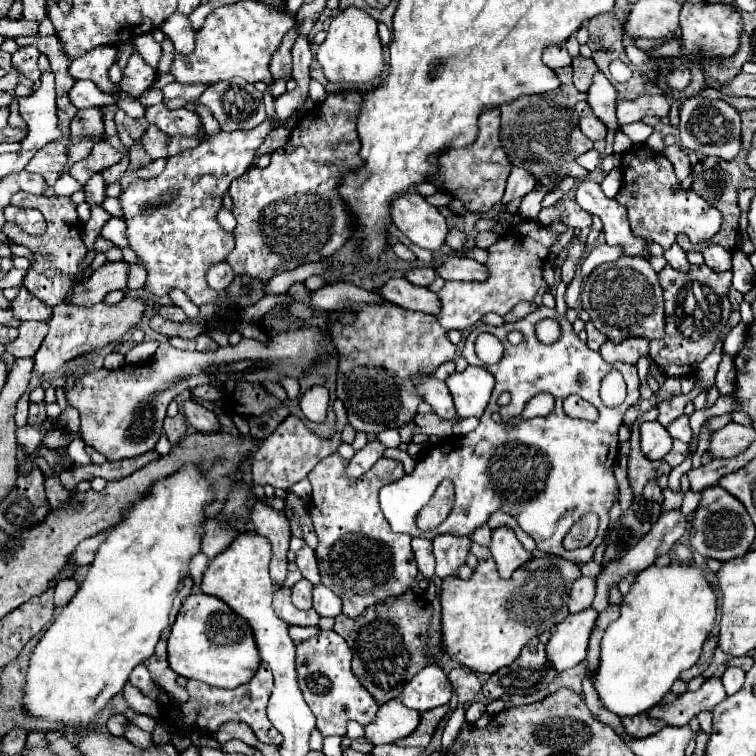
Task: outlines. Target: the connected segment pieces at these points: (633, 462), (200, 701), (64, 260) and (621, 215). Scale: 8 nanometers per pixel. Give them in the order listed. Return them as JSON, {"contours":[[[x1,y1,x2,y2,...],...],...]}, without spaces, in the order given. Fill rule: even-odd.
{"contours":[[[649,410,645,414,641,414,637,418,637,422,633,422,631,428,631,454,629,454,629,482,634,495,641,495,645,482,661,476,661,474,669,474,671,466,663,460,649,460,643,456,643,452,639,450,639,426,647,420,655,420,657,418,657,410]],[[263,662,259,666,257,674,247,684,237,686,235,690,213,688,213,686,207,686,203,682,189,682,187,684,187,692,191,696,189,702,183,704,183,708,175,708,175,704,173,704,173,708,167,712,167,722,183,726,183,728,189,726,189,724,197,724,199,730,213,732,229,720,241,720,241,722,251,726,251,730,255,732,259,742,279,746,281,736,279,736,279,732,275,732,275,728,271,728,271,722,267,720,267,714,265,714,271,690,273,690,273,676,271,676,271,670,267,668,267,664,263,664]],[[19,192,11,198,11,204,17,206,17,208,35,208,39,210,43,216,45,216,45,222,47,222,47,232,41,234,41,236,31,236,31,234,25,234,17,224,13,222,7,222,5,228,3,228,3,234,7,238,11,238,13,242,17,244,23,244,27,246,33,256,35,256,35,262,31,268,39,268,39,272,43,270,61,270,61,272,71,272,71,274,81,274,79,270,79,262,83,260,83,256,87,254,87,248,81,240,81,224,79,224,79,218,77,218,77,206,71,202,69,196,35,196,35,194,27,194,27,192],[75,220,77,220,77,236,75,236]],[[579,180,575,196,577,196,577,204,585,212,597,216,603,222,603,234,607,244,623,246,625,254,629,256,643,256,645,242,631,236,627,210,621,204,617,204,613,198,607,198,597,182]]]}

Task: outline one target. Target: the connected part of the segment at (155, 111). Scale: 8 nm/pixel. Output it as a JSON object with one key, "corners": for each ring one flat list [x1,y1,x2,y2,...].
{"corners":[[155,104,155,106,147,106,145,110,145,120,149,124,155,124,161,132,169,134,169,136,195,136,203,126,201,120,195,112,187,110,187,108,177,108,177,110,169,110,165,104]]}

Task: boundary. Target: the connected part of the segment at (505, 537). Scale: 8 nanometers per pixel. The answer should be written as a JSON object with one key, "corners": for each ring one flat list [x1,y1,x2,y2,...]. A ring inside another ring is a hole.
{"corners":[[499,526,491,532,491,544,489,550,497,562,497,570,501,578,511,578,511,574,531,560,531,552,527,552,521,542,515,538,515,532,509,526]]}

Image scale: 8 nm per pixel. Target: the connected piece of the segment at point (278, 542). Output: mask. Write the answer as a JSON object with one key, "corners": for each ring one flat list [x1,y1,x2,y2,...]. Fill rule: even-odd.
{"corners":[[255,500,251,508,251,520,255,524,255,532,269,538,269,542,273,544,269,570,273,582,279,586,287,574,287,552,289,552,289,538,291,538,289,520,281,512,277,512,271,504,261,500]]}

